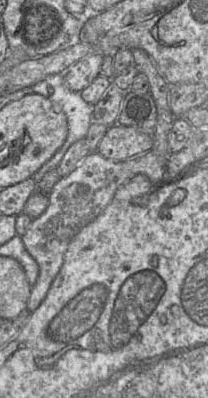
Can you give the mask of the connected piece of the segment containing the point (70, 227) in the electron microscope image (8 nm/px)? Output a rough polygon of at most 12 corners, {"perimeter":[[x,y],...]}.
{"perimeter":[[153,151],[90,152],[54,185],[21,236],[39,266],[27,314],[46,297],[74,236],[135,175],[167,179]]}

